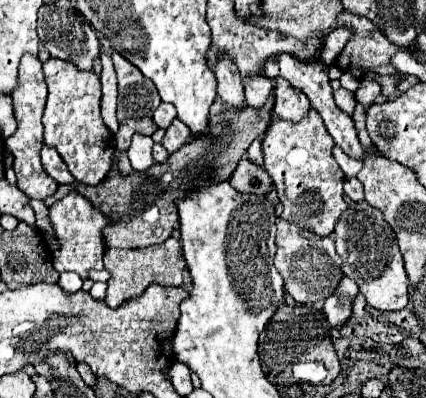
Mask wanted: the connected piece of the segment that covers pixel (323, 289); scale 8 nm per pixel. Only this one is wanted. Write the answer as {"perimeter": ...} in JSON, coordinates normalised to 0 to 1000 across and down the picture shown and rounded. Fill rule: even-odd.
{"perimeter":[[[662,548],[648,553],[653,588],[648,588],[648,643],[643,643],[643,668],[667,698],[667,724],[671,734],[700,759],[732,769],[742,759],[765,754],[784,724],[793,724],[803,704],[803,678],[798,678],[798,643],[784,623],[784,603],[775,593],[756,598],[742,593],[723,578],[695,573],[695,563],[671,558]]]}

